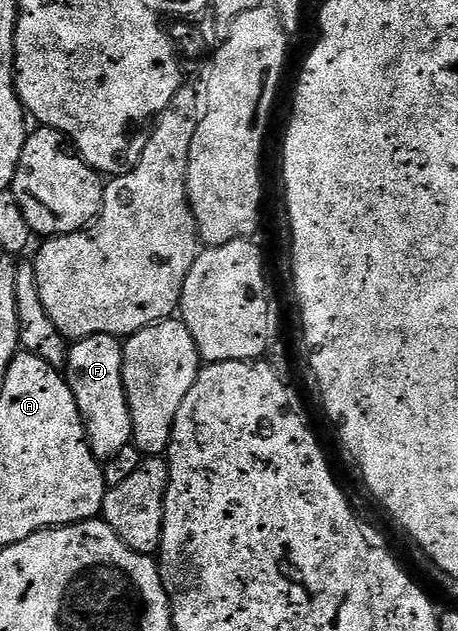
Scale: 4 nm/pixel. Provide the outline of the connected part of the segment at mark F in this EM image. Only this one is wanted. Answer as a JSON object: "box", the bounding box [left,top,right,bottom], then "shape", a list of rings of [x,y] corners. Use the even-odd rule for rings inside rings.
{"box":[63,334,133,462],"shape":[[[99,334],[86,340],[76,341],[70,347],[69,360],[63,369],[65,380],[71,386],[71,394],[75,394],[75,402],[79,406],[79,414],[83,418],[85,433],[89,439],[95,458],[102,462],[115,458],[123,446],[133,442],[133,423],[131,410],[127,402],[127,394],[123,386],[123,344],[118,337]]]}

